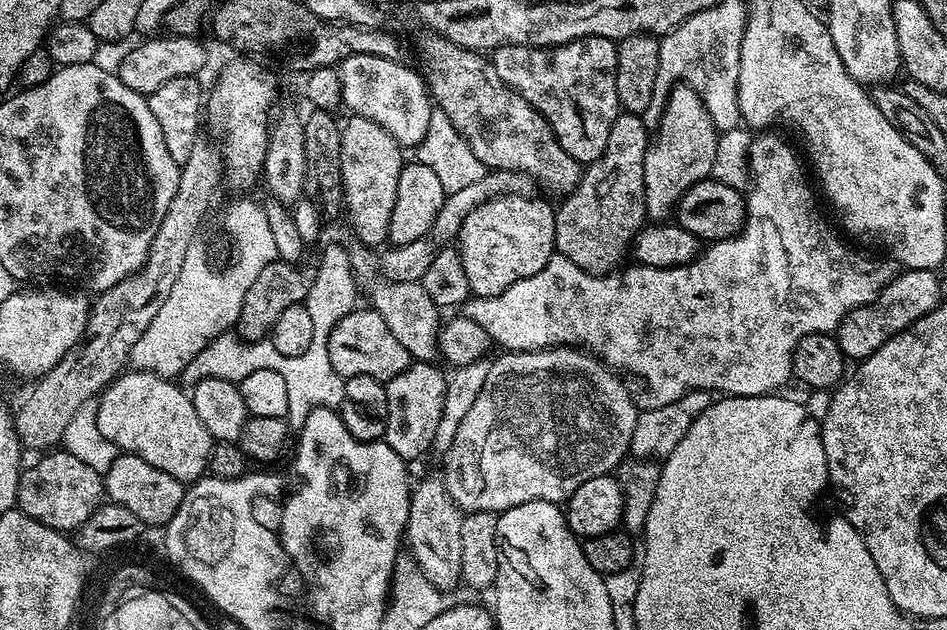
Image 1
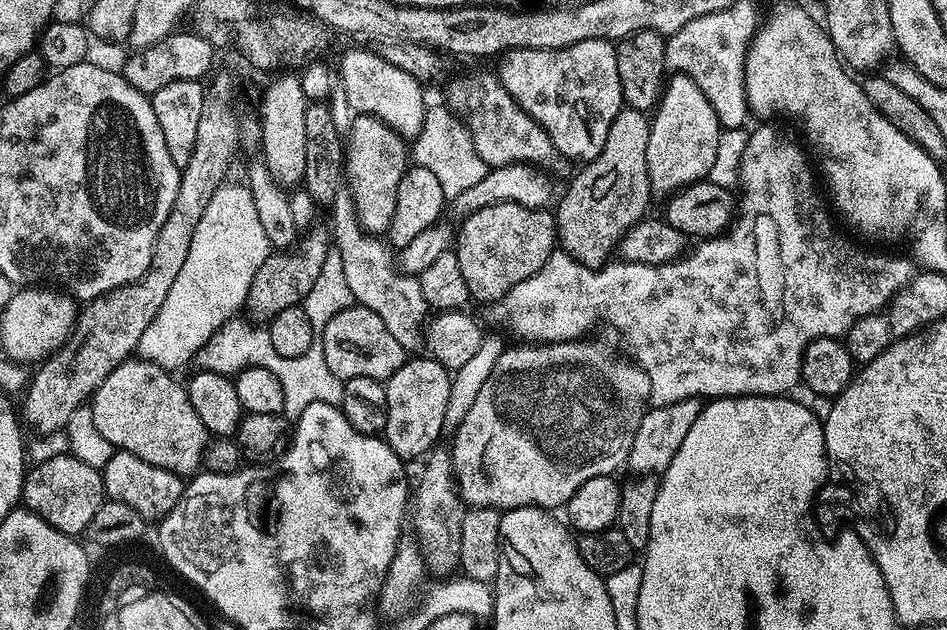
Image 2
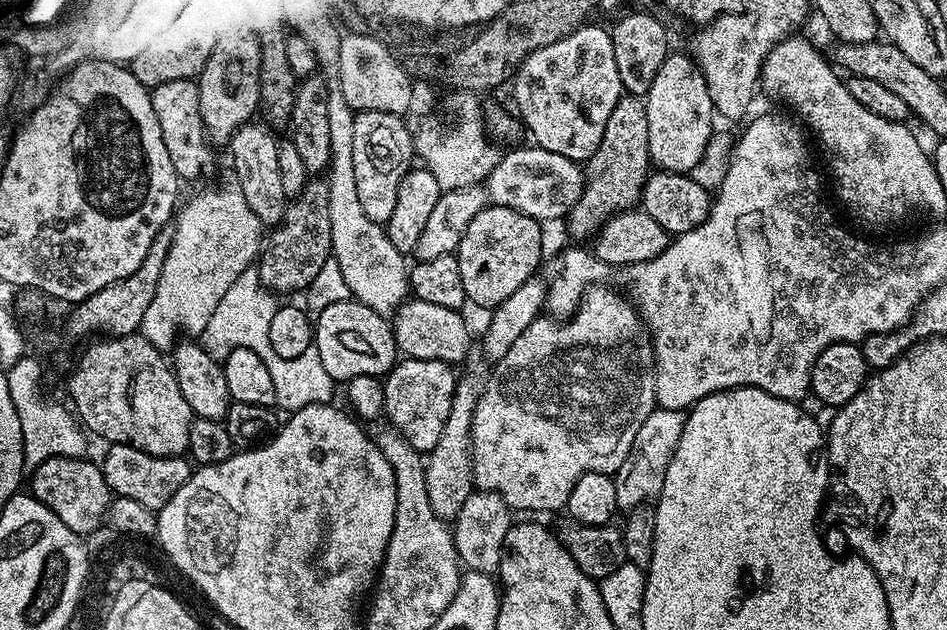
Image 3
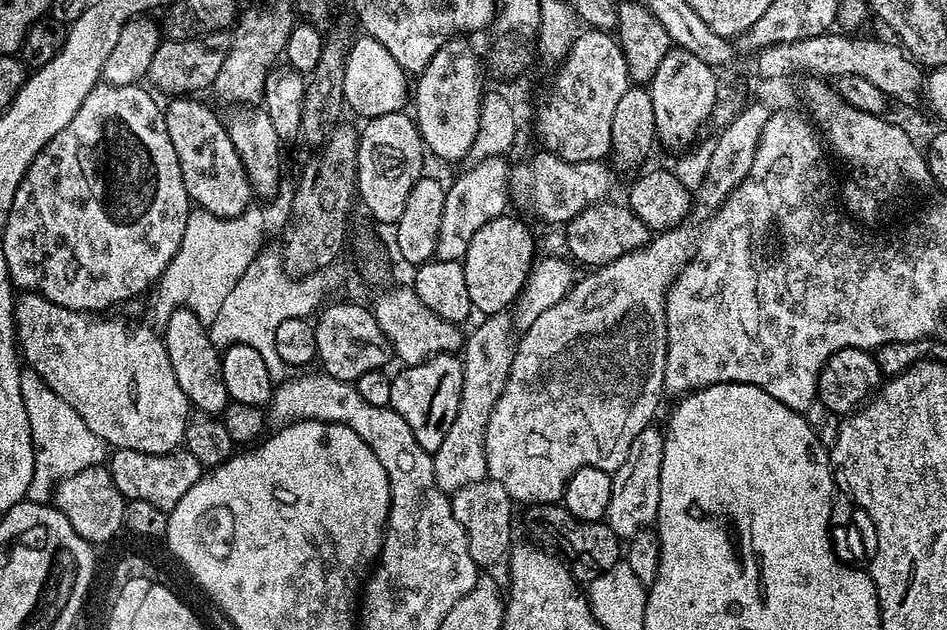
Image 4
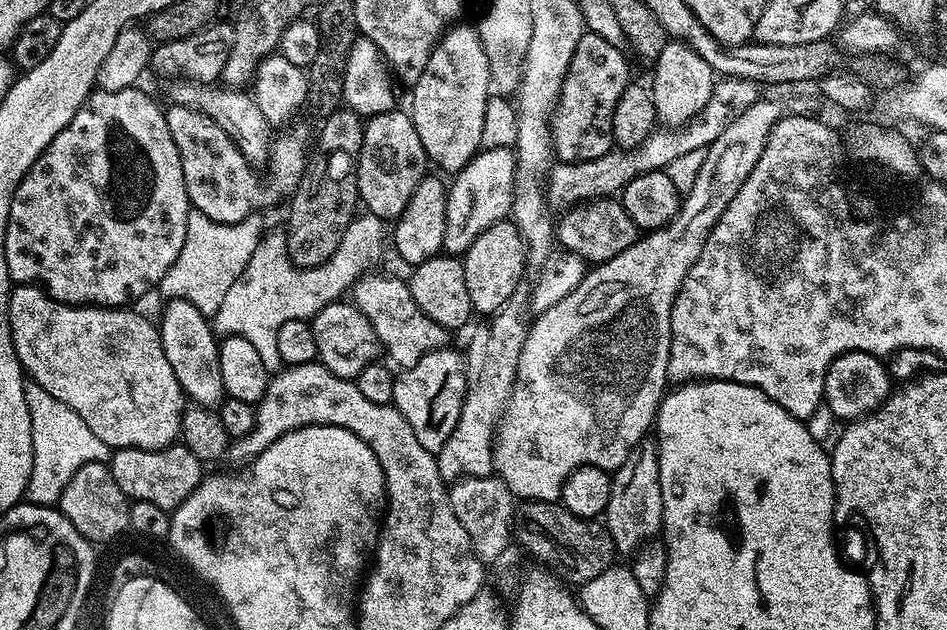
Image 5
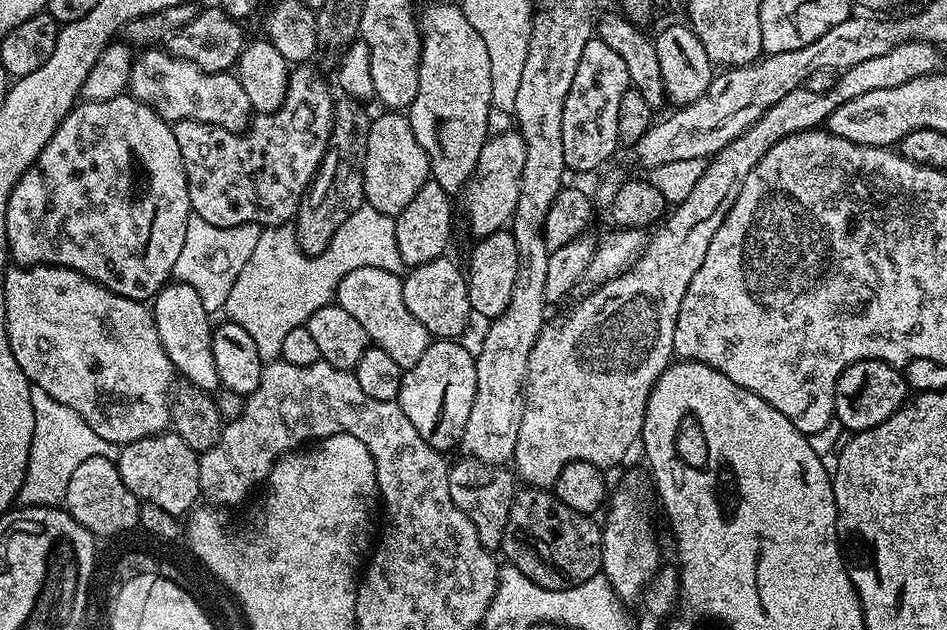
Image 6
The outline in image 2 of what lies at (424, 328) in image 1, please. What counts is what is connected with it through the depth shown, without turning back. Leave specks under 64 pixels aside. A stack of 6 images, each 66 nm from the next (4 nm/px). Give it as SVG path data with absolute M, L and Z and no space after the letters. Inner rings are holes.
M341 188L331 202L332 224L330 236L334 246L340 252L346 281L357 305L378 314L386 330L394 340L406 350L419 347L420 316L429 311L422 296L419 279L411 273L402 271L391 247L377 235L368 233L357 218L357 208L350 190ZM381 240L381 241L380 241Z

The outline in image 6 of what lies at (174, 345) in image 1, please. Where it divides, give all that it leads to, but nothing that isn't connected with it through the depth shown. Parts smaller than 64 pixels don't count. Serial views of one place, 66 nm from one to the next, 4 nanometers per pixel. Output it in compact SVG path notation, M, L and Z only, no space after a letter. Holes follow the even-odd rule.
M191 215L186 222L186 242L182 242L182 251L178 254L178 262L174 262L172 276L186 286L194 286L198 290L198 298L202 298L202 306L206 306L209 314L216 314L225 307L227 295L238 279L246 258L257 245L261 225L239 224L223 228L206 222L198 215Z

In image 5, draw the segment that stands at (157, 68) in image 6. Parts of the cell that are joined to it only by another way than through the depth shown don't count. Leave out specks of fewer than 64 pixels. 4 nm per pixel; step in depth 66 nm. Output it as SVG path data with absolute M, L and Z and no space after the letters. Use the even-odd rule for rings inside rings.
M183 78L177 79L168 88L168 96L171 103L185 104L188 108L193 108L195 112L203 112L209 116L238 146L241 154L250 162L257 162L269 155L270 152L270 132L269 122L262 116L262 112L255 104L255 98L247 91L239 92L241 89L236 86L217 86L215 83L198 84Z

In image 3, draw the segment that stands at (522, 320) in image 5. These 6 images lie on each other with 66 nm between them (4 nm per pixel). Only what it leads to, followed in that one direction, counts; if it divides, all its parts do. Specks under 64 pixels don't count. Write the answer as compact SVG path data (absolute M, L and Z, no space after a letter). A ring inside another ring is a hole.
M479 351L469 352L466 367L456 382L456 393L450 406L450 418L446 418L446 427L438 437L438 446L427 453L424 473L426 474L426 494L430 494L430 506L434 506L434 514L445 522L455 521L458 510L462 510L462 502L474 491L472 478L472 419L484 393L486 377L490 368Z

